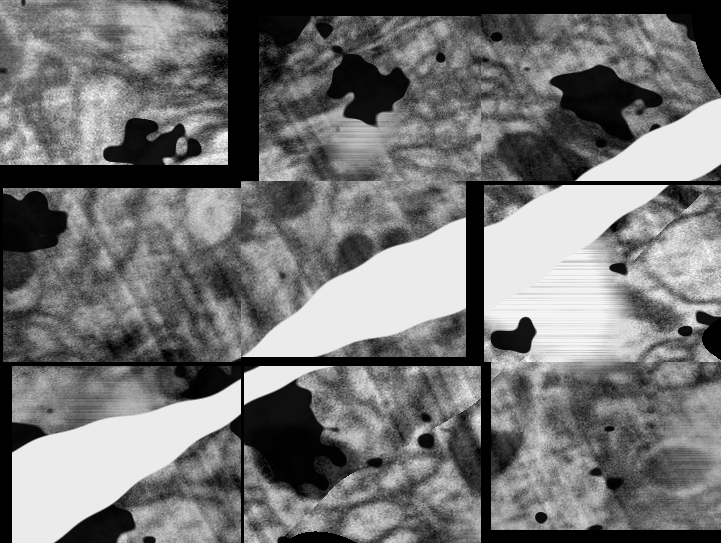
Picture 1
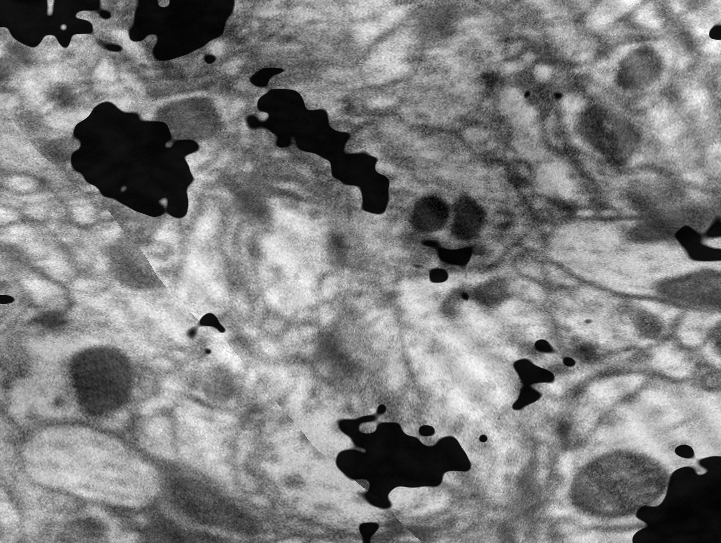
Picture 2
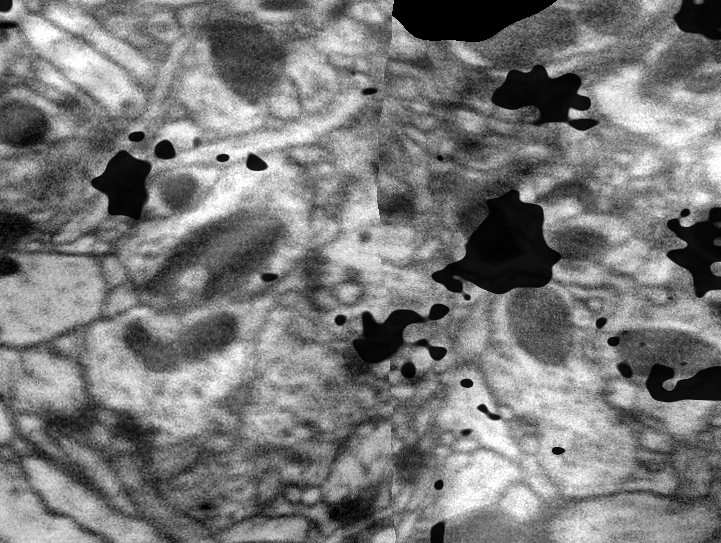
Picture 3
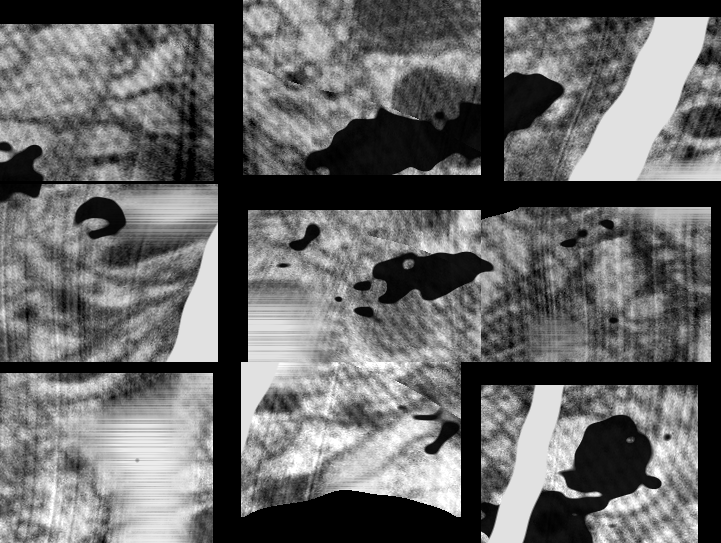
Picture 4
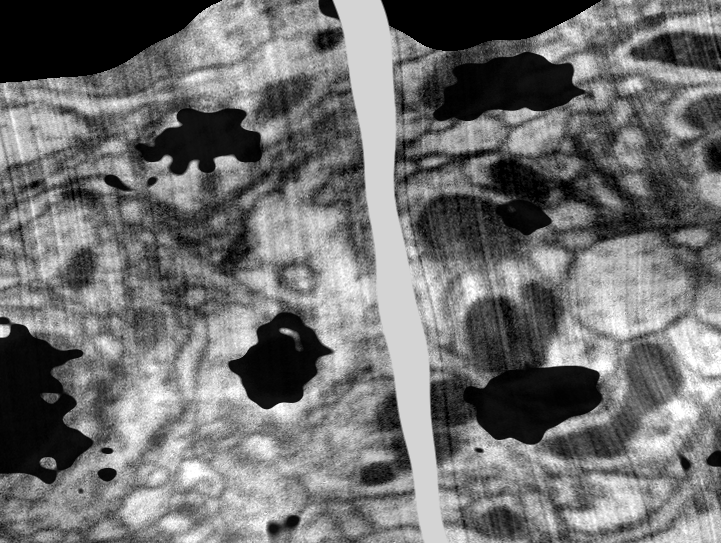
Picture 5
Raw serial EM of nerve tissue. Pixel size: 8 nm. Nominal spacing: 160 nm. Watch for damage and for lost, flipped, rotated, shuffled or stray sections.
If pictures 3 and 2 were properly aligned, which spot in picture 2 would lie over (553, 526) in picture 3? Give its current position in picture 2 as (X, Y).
(121, 474)

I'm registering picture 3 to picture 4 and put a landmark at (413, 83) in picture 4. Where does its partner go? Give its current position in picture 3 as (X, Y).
(226, 309)

